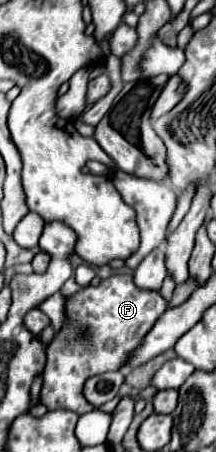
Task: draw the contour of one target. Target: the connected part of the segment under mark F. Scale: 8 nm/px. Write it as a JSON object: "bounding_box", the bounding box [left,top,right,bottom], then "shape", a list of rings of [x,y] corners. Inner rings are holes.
{"bounding_box":[40,275,166,415],"shape":[[[112,275],[98,287],[90,285],[68,297],[68,317],[72,327],[64,329],[60,337],[52,339],[48,345],[48,363],[44,369],[40,403],[48,409],[68,409],[78,415],[92,411],[94,407],[82,395],[86,379],[98,373],[118,371],[128,359],[128,353],[140,345],[144,335],[164,311],[166,299],[160,291],[142,291],[134,285],[132,275]],[[80,325],[90,329],[92,339],[80,339]]]}

